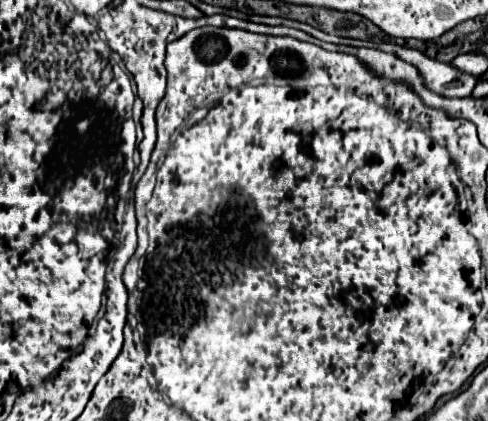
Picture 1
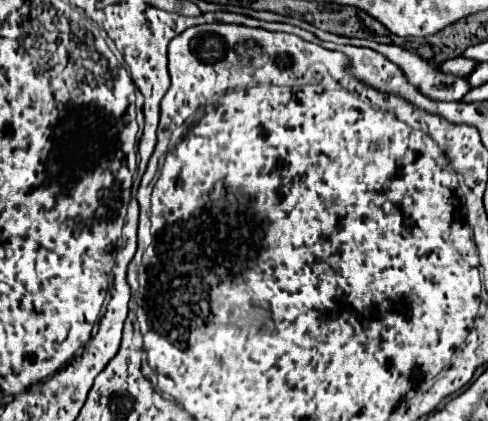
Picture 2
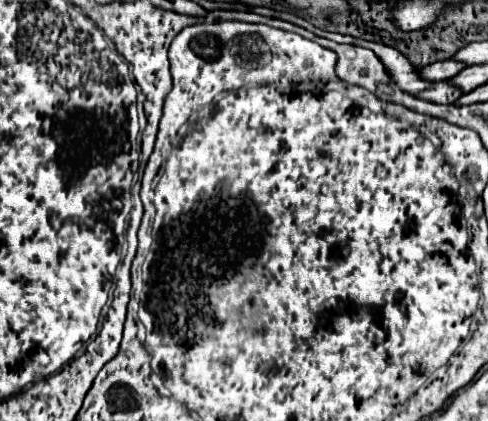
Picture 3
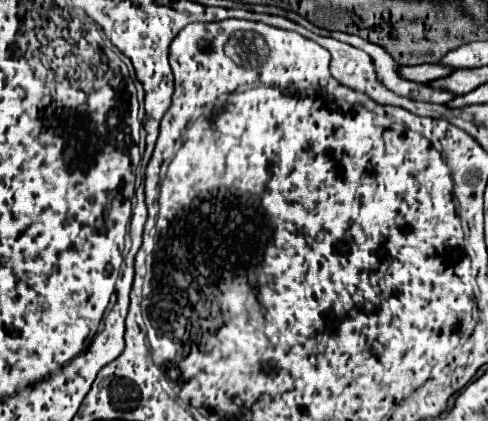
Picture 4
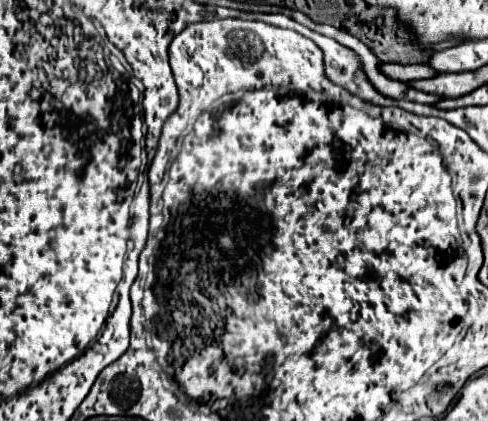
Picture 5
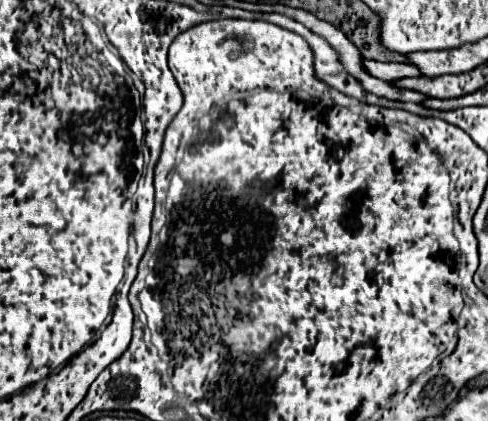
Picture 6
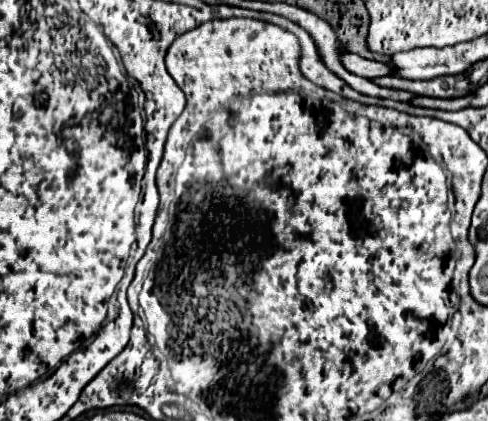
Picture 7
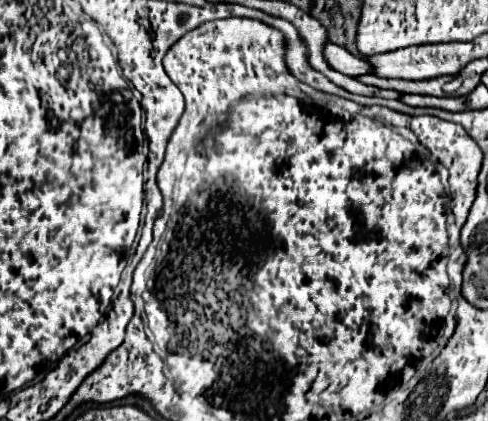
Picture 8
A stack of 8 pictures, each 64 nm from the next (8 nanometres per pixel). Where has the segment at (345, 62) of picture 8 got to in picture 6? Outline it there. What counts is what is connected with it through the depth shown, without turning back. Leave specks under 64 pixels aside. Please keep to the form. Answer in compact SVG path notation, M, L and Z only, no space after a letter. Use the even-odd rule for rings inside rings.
M364 60L364 70L380 80L396 80L404 76L420 76L420 72L410 64L386 64L376 60Z

